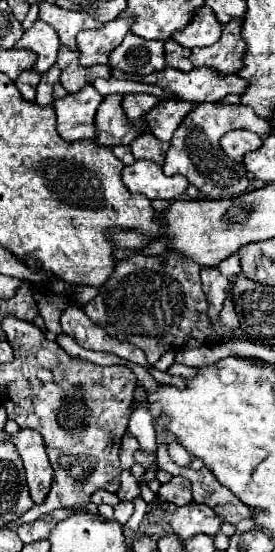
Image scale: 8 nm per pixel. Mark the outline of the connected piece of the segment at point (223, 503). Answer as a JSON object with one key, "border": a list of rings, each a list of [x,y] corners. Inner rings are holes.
{"border":[[[165,445],[157,449],[157,464],[160,469],[173,476],[187,477],[192,484],[193,500],[198,504],[202,504],[203,500],[223,521],[237,523],[243,519],[251,519],[251,511],[247,511],[247,505],[243,505],[231,491],[227,491],[205,467],[195,471],[178,466],[167,455]]]}

